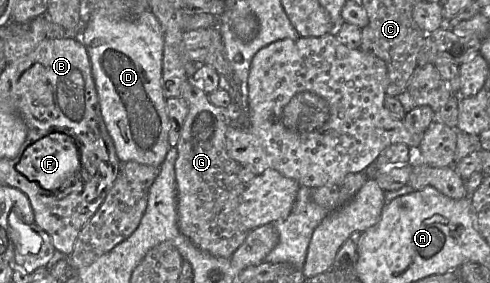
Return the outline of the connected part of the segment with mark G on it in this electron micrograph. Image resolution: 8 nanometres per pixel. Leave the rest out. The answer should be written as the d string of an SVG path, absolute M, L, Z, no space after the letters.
M192 75L182 84L181 97L187 103L188 113L176 146L175 178L178 228L198 248L215 256L230 258L250 232L242 224L238 210L242 193L248 184L241 182L238 175L240 164L228 155L226 149L226 130L230 126L230 122L225 117L225 109L210 102L208 94L196 85Z

